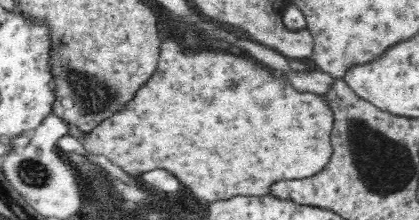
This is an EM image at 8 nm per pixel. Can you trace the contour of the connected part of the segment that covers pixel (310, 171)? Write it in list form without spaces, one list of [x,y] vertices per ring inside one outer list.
[[[165,31],[161,35],[157,71],[153,73],[149,83],[139,90],[136,98],[129,103],[129,107],[125,111],[113,115],[111,119],[101,123],[95,131],[84,135],[87,136],[87,139],[82,138],[82,141],[87,146],[87,150],[91,148],[93,155],[105,155],[134,178],[146,171],[163,169],[179,181],[185,181],[182,185],[187,185],[194,196],[205,199],[207,204],[225,201],[232,196],[273,196],[272,187],[277,183],[313,178],[331,163],[333,153],[335,153],[331,137],[333,127],[335,127],[335,112],[333,112],[333,104],[327,94],[301,90],[289,80],[289,75],[274,72],[251,57],[249,59],[238,57],[215,46],[188,47],[187,45],[189,43],[185,41],[183,32],[169,33],[169,31]]]

